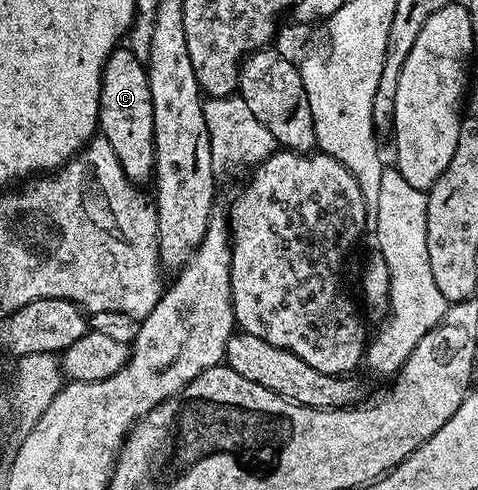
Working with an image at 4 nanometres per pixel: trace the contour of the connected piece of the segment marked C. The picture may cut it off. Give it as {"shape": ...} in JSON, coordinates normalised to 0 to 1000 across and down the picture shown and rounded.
{"shape":[[[249,94],[224,118],[211,161],[209,276],[232,290],[266,363],[289,380],[318,369],[324,327],[324,233],[316,216],[316,176],[305,133],[268,96]]]}

